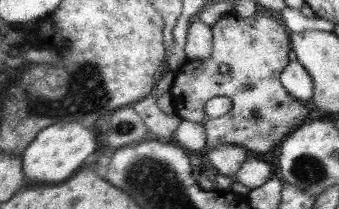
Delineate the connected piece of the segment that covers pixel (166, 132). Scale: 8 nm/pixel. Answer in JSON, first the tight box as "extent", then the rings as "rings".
{"extent":[130,92,181,143],"rings":[[[154,92],[130,106],[144,121],[151,133],[151,137],[158,138],[158,140],[164,142],[176,143],[173,138],[173,132],[178,128],[181,118],[176,114],[168,115],[158,107],[157,98],[160,96]]]}

